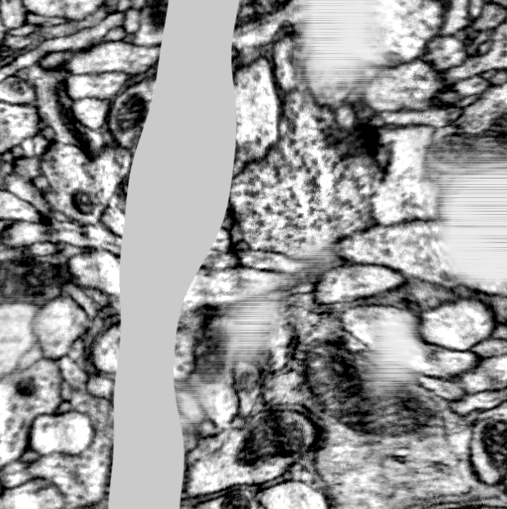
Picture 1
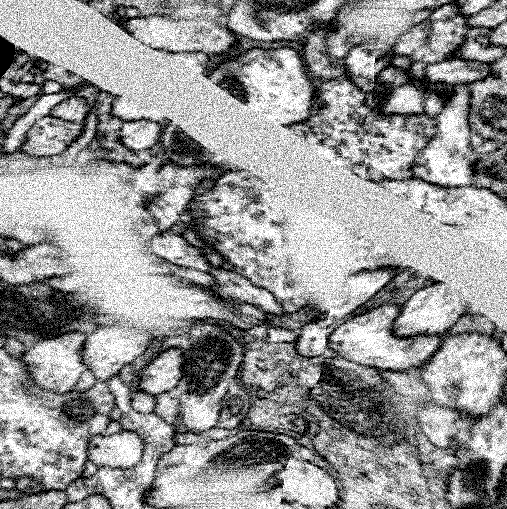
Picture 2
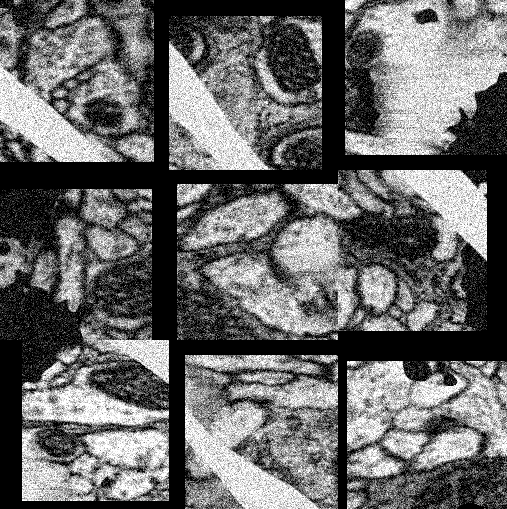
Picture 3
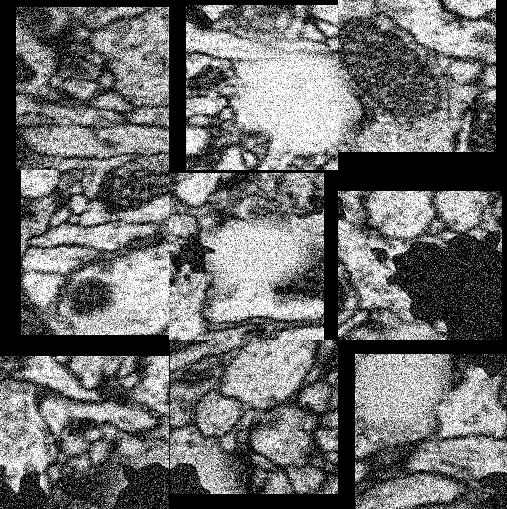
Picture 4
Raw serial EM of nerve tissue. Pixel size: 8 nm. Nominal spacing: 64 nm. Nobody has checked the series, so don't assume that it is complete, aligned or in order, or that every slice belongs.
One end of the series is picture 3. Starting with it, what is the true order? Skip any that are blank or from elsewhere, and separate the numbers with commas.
3, 4, 1, 2

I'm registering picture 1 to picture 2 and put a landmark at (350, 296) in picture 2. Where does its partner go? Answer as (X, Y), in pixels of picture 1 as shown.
(352, 282)

